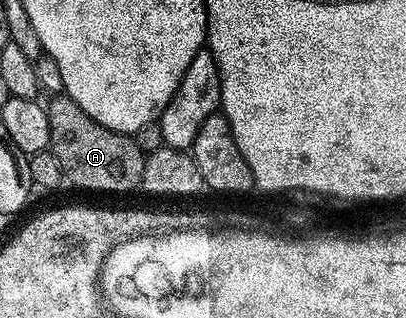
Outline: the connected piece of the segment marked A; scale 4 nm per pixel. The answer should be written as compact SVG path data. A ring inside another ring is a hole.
M64 93L56 94L46 104L51 126L50 152L59 160L66 180L87 191L123 193L141 184L146 154L126 133L111 131L95 123L74 100Z

